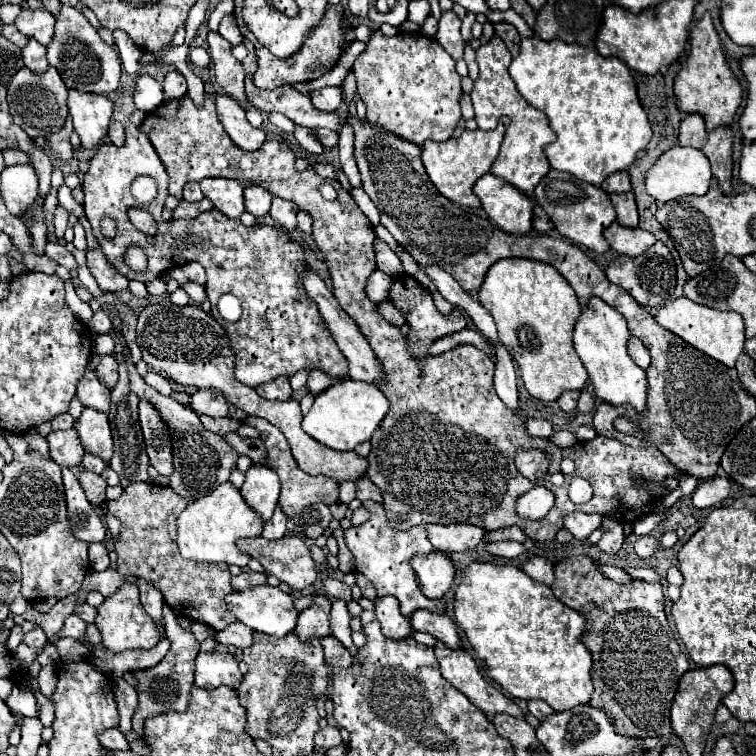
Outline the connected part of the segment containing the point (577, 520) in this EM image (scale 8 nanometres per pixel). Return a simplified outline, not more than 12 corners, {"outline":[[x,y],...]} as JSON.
{"outline":[[569,513],[563,525],[573,537],[585,539],[601,525],[601,515]]}

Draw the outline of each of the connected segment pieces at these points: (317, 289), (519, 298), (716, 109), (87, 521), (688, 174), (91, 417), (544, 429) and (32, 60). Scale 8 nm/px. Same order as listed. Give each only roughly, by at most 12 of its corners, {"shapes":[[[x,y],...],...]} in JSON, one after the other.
{"shapes":[[[303,267],[305,293],[319,307],[349,377],[375,383],[381,377],[365,335],[341,309],[323,279]],[[499,259],[479,303],[525,389],[585,387],[581,305],[555,267]],[[709,11],[675,77],[679,109],[731,125],[743,87]],[[63,467],[73,535],[103,541],[105,525],[85,499],[79,479]],[[673,147],[647,175],[657,201],[705,195],[711,165],[703,151]],[[85,407],[73,425],[87,453],[109,461],[109,417]],[[529,419],[527,431],[533,437],[551,437],[553,423]],[[35,39],[23,49],[25,67],[43,73],[49,67],[47,49]]]}

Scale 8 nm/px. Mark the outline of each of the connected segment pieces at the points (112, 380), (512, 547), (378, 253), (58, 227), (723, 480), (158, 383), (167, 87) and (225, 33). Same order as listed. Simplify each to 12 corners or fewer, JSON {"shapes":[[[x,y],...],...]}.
{"shapes":[[[101,355],[95,373],[113,387],[119,379],[115,355]],[[515,541],[487,543],[487,553],[515,559],[525,547]],[[375,239],[377,269],[389,275],[403,271],[399,257],[385,241]],[[59,203],[54,212],[57,238],[64,237],[70,213]],[[727,477],[705,479],[693,493],[693,505],[707,509],[729,497]],[[147,373],[143,381],[161,395],[171,395],[171,381]],[[169,71],[163,81],[163,101],[181,99],[187,91],[185,77]],[[235,13],[223,17],[218,32],[233,45],[243,37]]]}

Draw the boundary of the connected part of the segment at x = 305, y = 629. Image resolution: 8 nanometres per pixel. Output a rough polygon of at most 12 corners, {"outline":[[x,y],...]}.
{"outline":[[329,599],[301,611],[295,635],[301,643],[331,635]]}

